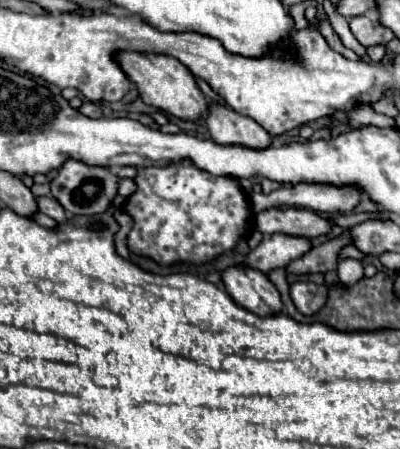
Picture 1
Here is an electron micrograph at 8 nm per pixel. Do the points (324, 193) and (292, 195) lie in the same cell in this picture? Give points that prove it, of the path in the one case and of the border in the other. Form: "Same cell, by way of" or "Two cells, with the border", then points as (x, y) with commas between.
Same cell, by way of (308, 196)

